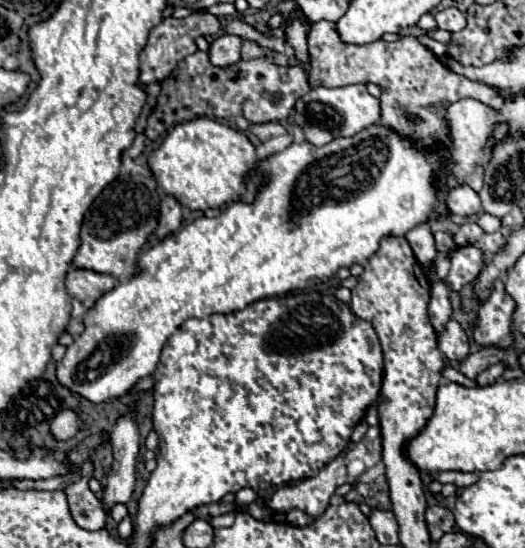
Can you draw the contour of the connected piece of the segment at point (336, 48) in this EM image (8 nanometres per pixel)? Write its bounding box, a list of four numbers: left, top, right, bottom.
[309,21,503,151]

